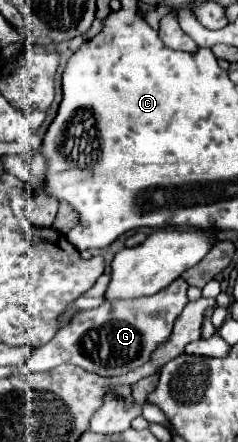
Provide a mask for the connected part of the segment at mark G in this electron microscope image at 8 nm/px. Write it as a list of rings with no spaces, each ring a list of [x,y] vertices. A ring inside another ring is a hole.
[[[179,277],[171,287],[159,291],[159,295],[139,297],[139,299],[115,299],[105,301],[103,305],[87,311],[75,311],[73,317],[61,331],[43,347],[35,349],[31,357],[17,369],[17,375],[27,371],[47,371],[61,363],[79,365],[91,373],[101,377],[117,377],[125,375],[143,363],[147,363],[153,351],[163,345],[171,331],[175,319],[181,315],[187,305],[187,283]]]

